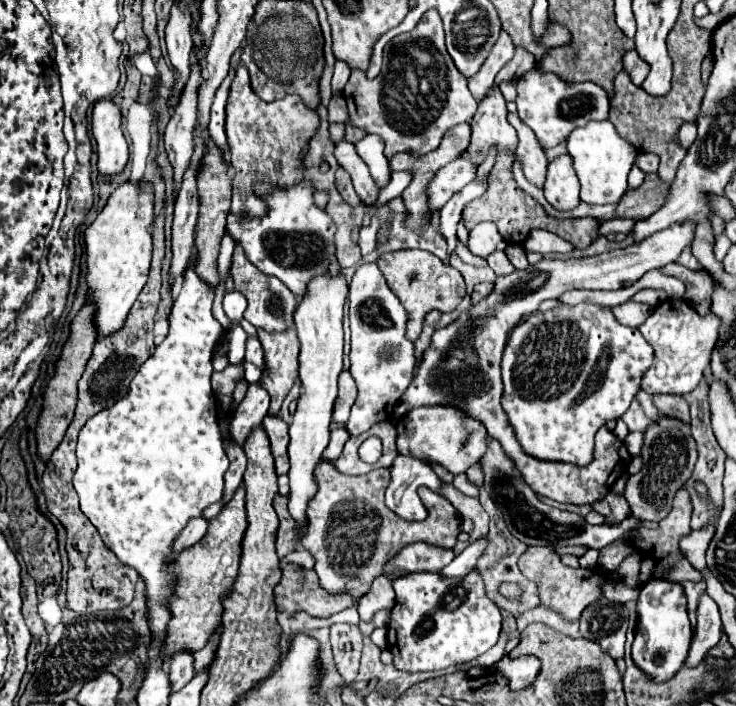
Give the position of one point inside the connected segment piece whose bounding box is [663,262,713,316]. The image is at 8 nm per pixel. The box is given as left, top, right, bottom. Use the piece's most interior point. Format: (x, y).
(699, 285)

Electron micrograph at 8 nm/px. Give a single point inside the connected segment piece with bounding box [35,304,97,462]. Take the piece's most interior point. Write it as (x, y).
(60, 397)

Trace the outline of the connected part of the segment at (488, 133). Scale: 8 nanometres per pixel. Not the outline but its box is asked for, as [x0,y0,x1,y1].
[467,86,517,166]

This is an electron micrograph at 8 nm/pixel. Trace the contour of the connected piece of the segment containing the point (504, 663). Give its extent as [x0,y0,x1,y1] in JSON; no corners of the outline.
[492,655,539,690]

